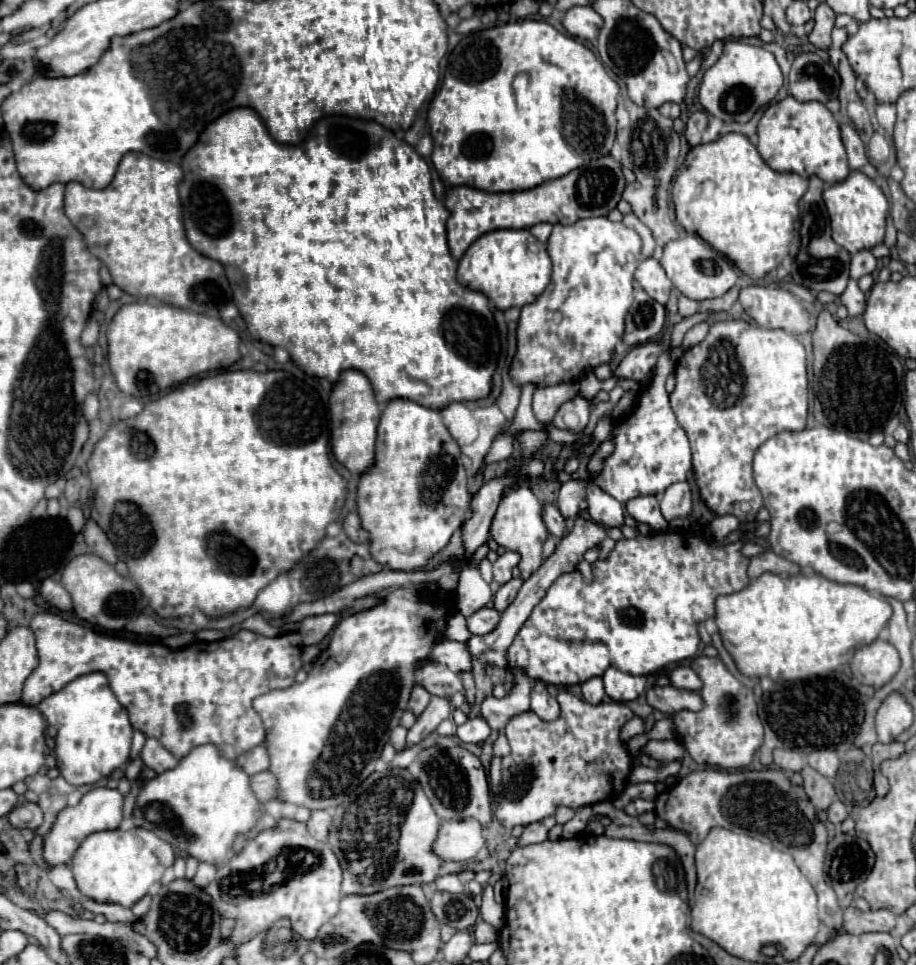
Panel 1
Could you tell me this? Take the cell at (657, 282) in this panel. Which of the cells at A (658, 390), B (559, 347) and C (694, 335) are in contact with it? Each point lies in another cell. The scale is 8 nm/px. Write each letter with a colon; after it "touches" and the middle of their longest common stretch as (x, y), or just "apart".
A: apart
B: touches (635, 270)
C: apart

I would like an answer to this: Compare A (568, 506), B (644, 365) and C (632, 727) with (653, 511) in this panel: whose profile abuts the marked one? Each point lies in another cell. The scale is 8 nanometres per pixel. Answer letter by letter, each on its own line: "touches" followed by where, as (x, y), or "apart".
A: apart
B: apart
C: apart

